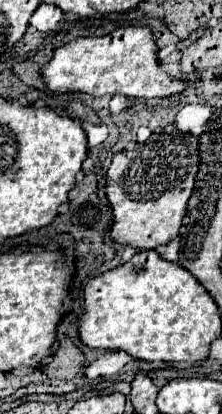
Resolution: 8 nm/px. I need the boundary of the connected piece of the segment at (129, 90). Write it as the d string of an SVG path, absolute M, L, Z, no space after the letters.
M120 27L104 37L78 37L54 51L54 57L40 69L42 81L54 93L88 93L92 97L124 95L130 99L170 97L182 93L188 81L172 79L158 63L158 47L148 27Z

